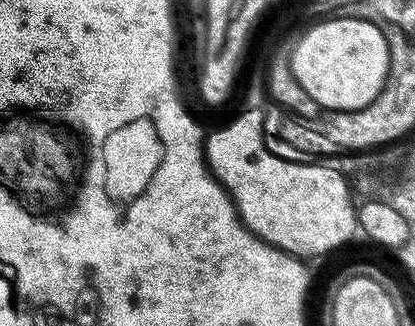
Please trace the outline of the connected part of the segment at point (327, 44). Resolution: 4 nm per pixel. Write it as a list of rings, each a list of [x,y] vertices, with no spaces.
[[[333,17],[333,21],[317,20],[313,29],[303,30],[300,42],[290,49],[292,74],[321,110],[361,109],[383,91],[388,81],[388,41],[379,25],[360,17]]]

